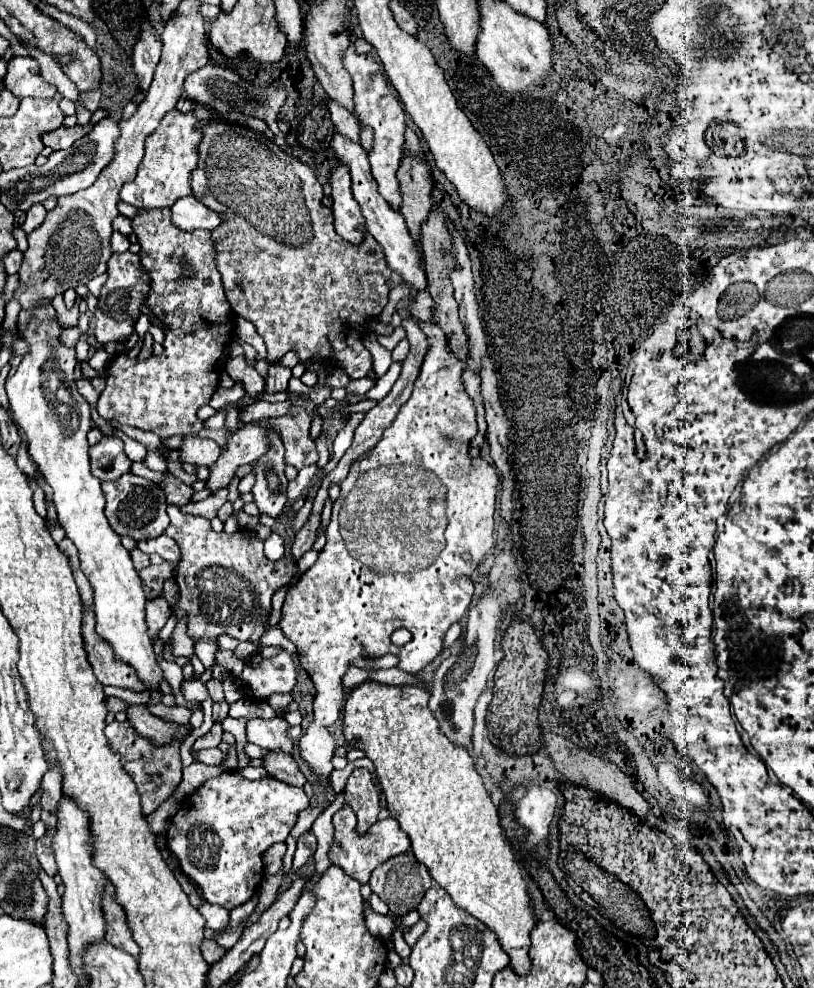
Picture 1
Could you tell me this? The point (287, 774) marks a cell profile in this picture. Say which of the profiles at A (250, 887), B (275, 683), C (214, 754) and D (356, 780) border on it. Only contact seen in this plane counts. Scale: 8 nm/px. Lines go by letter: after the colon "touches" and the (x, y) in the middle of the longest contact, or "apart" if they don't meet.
A: touches (284, 781)
B: apart
C: apart
D: apart

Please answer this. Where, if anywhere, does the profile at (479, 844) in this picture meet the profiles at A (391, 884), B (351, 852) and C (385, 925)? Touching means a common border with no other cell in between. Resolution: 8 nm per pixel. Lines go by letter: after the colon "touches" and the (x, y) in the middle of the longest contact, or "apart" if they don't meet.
A: touches (422, 864)
B: touches (402, 830)
C: apart

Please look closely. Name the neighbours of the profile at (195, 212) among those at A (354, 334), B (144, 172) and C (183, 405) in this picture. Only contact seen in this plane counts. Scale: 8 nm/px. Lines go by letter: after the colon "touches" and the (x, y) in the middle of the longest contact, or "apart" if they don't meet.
A: touches (209, 209)
B: touches (178, 199)
C: touches (171, 222)

